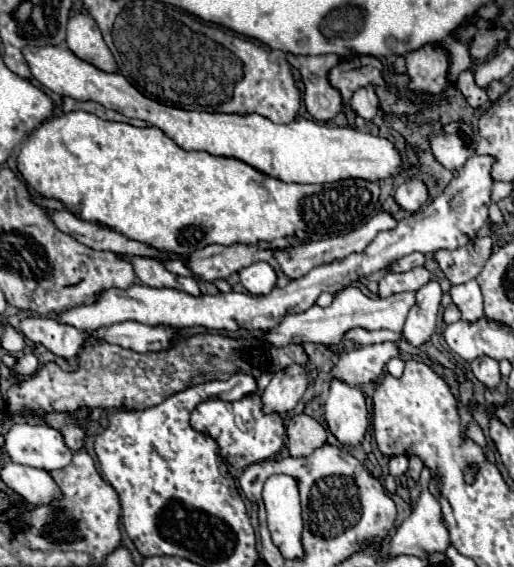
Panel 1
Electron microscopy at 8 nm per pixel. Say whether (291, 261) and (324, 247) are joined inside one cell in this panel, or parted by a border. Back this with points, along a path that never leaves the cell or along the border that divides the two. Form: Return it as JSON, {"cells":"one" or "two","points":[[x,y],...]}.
{"cells":"one","points":[[298,258]]}

